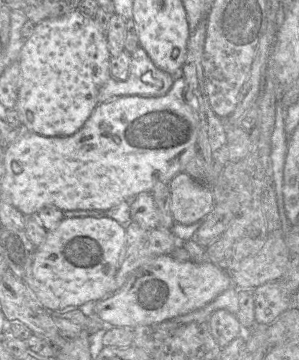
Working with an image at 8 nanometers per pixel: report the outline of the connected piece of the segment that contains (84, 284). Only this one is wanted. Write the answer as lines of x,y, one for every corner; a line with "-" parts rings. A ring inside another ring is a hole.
107,216
64,217
54,230
47,232
47,236
44,242
40,246
36,247
32,265
25,279
23,280
28,285
34,297
49,312
59,311
59,310
73,310
81,306
92,305
92,303
102,300
116,291
115,276
121,264
122,258
124,256
125,236
126,236
126,225
122,225
116,220

